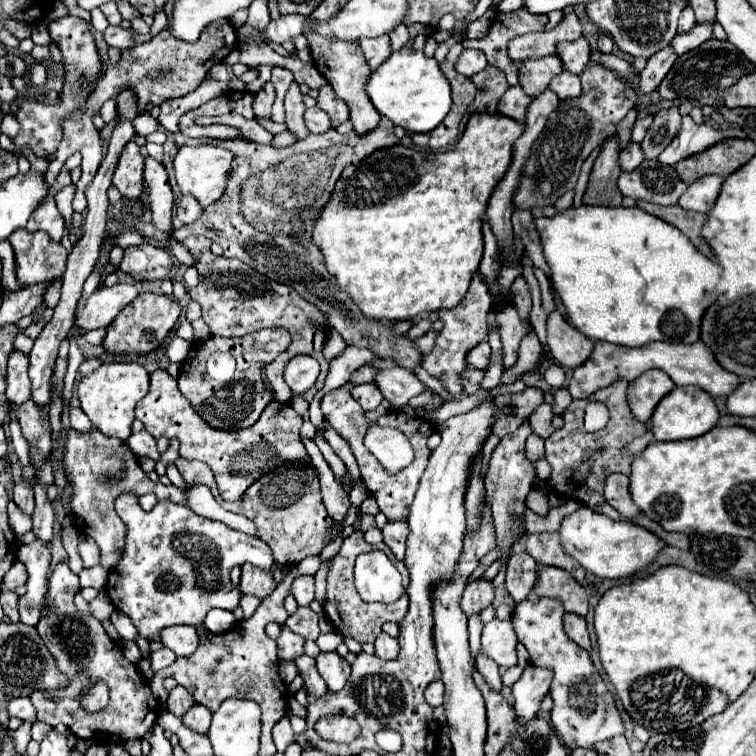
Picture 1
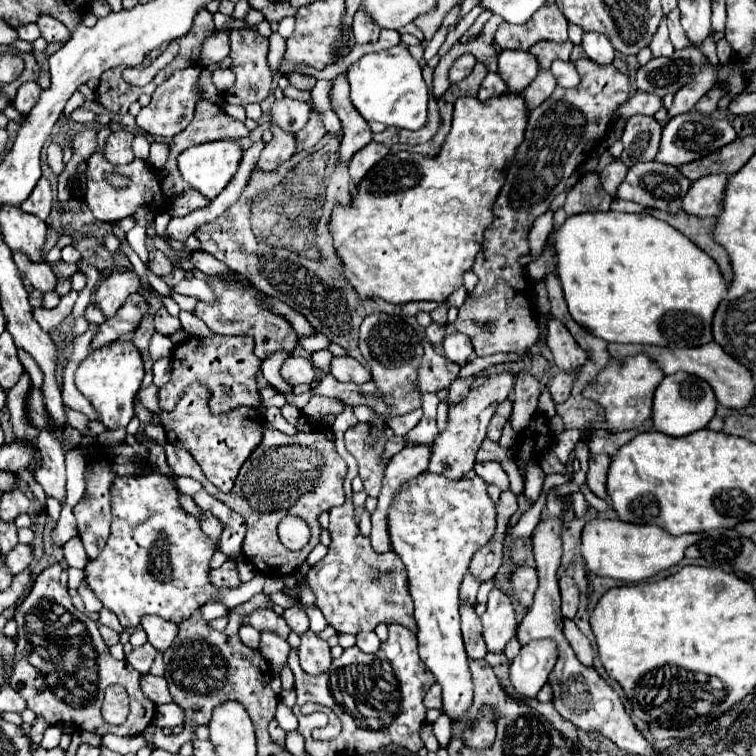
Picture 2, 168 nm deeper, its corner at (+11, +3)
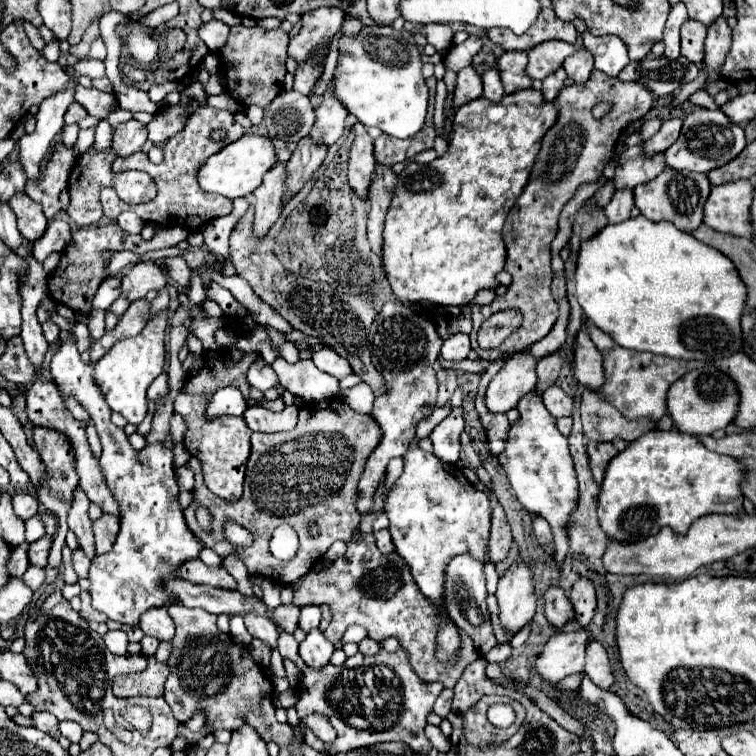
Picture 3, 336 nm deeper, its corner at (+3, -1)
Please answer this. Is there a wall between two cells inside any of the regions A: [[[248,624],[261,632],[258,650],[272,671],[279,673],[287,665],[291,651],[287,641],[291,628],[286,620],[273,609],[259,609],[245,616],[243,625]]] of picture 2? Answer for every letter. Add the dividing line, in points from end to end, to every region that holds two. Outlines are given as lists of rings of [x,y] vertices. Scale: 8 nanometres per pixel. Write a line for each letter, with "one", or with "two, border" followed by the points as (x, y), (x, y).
A: two, border (261, 632), (272, 631), (286, 639)

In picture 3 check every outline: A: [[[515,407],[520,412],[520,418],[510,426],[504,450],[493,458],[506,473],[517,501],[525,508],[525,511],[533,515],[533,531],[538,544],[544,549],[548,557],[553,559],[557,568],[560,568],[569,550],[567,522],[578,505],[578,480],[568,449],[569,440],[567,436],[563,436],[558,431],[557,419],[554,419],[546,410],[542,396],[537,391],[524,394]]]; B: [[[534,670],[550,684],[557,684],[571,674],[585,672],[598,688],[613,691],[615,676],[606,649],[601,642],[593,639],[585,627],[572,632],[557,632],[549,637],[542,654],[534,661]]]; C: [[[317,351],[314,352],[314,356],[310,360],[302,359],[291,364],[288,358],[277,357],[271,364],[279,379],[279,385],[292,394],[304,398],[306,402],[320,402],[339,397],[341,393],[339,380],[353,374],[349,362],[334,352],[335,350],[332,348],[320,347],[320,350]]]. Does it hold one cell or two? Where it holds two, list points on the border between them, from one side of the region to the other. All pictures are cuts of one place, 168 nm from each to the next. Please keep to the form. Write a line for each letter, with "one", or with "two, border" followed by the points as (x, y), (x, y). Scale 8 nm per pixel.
A: two, border (533, 515), (538, 514), (542, 517), (551, 530), (552, 548), (554, 550), (552, 558)
B: two, border (592, 638), (585, 649), (584, 671)
C: two, border (311, 358), (318, 368), (330, 373), (338, 381)

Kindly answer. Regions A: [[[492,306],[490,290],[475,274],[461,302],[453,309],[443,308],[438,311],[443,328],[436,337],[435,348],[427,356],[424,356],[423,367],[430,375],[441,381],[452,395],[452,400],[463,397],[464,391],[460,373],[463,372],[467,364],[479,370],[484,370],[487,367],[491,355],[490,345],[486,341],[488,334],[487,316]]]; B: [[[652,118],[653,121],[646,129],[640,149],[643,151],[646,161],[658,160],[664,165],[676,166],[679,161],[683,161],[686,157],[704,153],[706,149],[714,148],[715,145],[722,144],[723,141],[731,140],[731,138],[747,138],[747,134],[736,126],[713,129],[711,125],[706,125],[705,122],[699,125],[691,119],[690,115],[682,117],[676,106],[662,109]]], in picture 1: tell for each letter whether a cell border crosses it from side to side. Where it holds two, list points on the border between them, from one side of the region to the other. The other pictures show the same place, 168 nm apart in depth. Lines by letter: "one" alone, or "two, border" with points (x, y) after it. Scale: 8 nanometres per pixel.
A: two, border (485, 340), (479, 341), (466, 354), (465, 359), (468, 363)
B: two, border (682, 117), (679, 122), (679, 130), (658, 154), (658, 159)

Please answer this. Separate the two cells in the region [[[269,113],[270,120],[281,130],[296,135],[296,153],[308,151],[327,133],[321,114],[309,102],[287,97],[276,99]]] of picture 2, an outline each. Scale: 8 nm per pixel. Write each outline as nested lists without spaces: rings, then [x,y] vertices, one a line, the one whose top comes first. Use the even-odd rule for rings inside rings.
[[[284,97],[272,103],[270,120],[281,130],[296,135],[308,123],[312,110],[309,102]]]
[[[313,109],[310,113],[308,123],[296,134],[296,153],[308,151],[309,148],[315,146],[326,133],[327,130],[325,129],[324,121],[321,121],[321,114]]]

